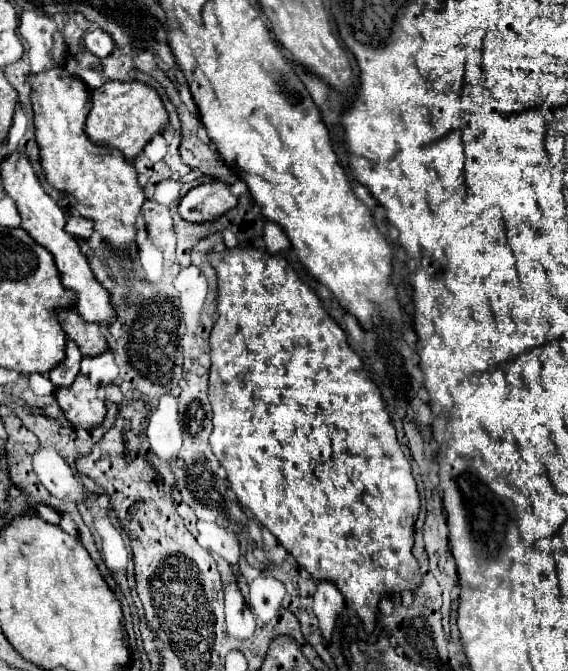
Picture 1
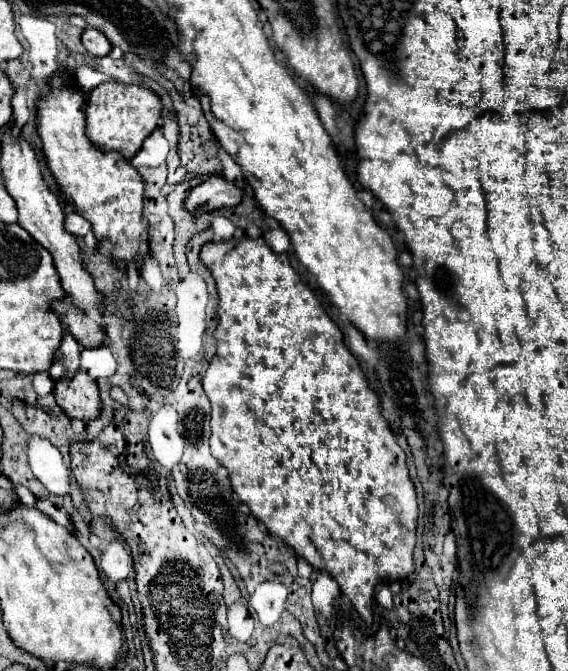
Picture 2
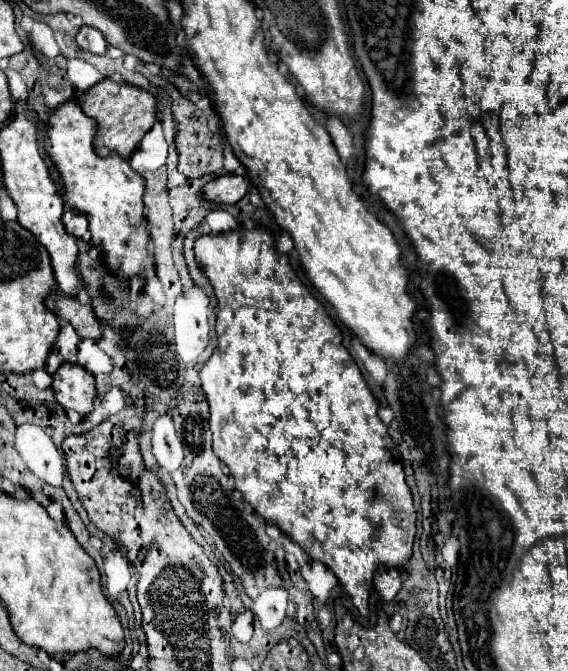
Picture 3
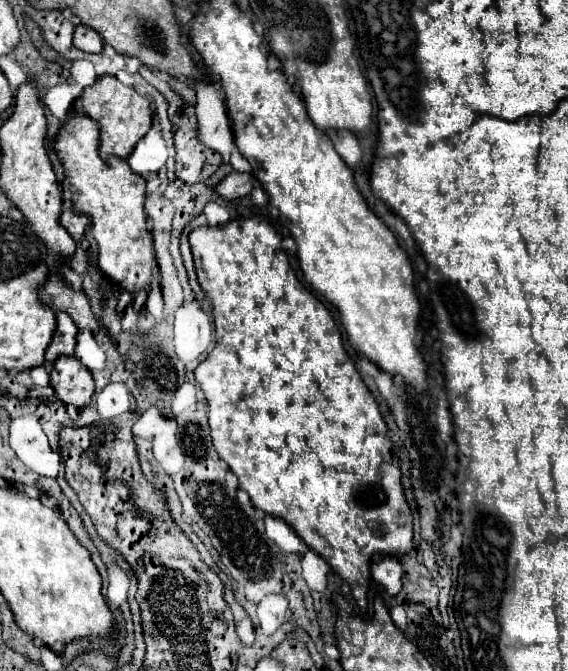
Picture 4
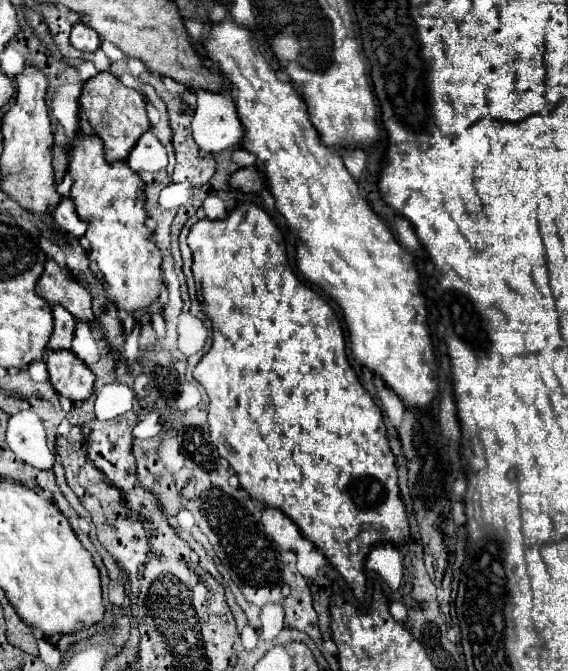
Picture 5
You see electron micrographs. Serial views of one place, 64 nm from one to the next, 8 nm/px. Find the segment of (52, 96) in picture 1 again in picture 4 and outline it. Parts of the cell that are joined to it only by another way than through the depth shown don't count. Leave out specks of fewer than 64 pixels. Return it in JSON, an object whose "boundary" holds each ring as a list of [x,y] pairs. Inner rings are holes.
{"boundary":[[[72,114],[56,138],[56,154],[64,164],[66,180],[70,182],[72,190],[72,208],[74,212],[90,218],[84,236],[92,244],[96,266],[118,286],[120,292],[130,292],[130,296],[136,298],[140,292],[150,292],[158,264],[152,234],[146,228],[146,180],[132,172],[128,162],[122,158],[110,156],[110,160],[104,162],[98,148],[98,124],[88,116]]]}

